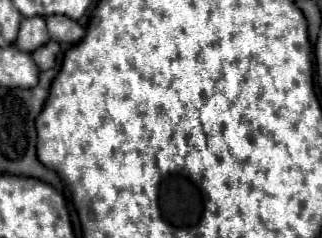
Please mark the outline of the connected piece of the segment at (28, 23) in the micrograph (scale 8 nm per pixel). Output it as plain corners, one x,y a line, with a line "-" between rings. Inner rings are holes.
33,16
33,18
25,18
21,22
21,30
19,30
19,36
17,36
17,46
23,50
23,52
35,52
37,48
41,48
43,44
49,42
49,36
47,36
47,26
45,26
45,20
41,16

